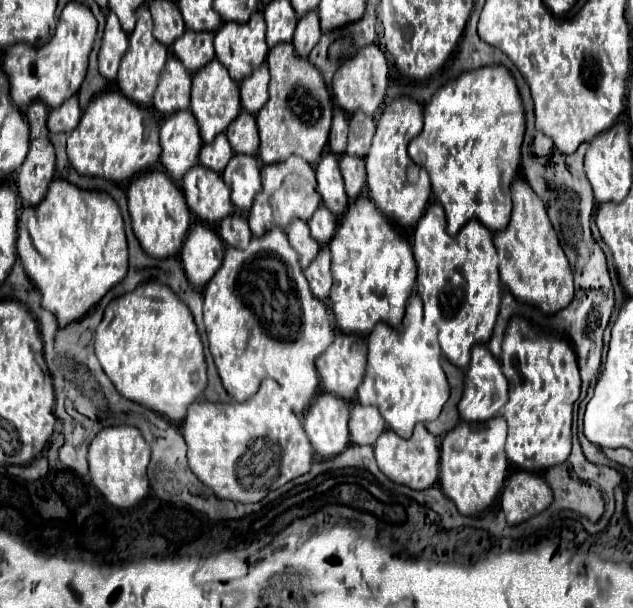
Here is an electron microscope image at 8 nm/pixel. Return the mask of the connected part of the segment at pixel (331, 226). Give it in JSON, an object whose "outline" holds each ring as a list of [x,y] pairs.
{"outline":[[[324,204],[314,212],[312,220],[308,220],[310,224],[310,232],[312,236],[320,242],[320,244],[328,244],[330,238],[334,236],[336,230],[336,216],[332,216],[332,212],[328,212],[328,208],[324,208]]]}

